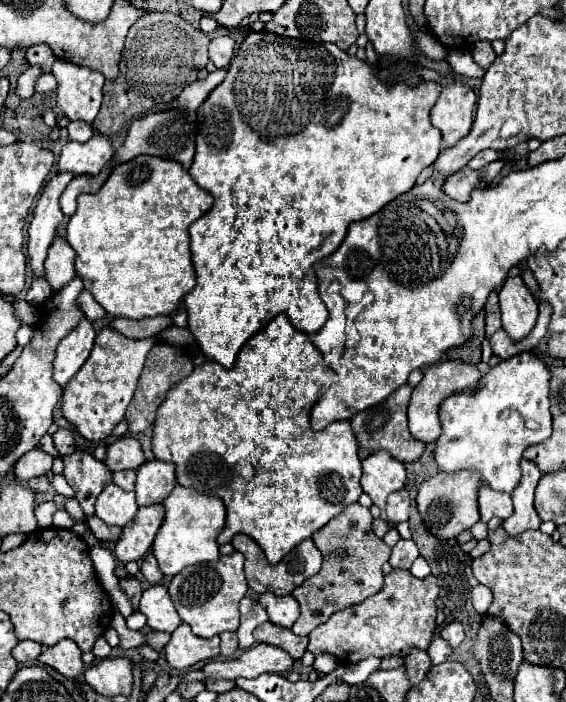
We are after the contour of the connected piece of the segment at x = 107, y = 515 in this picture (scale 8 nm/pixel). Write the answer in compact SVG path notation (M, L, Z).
M113 481L105 485L95 503L95 515L107 525L117 527L127 525L135 517L137 509L139 505L135 503L135 491L123 491L119 485L113 485Z

